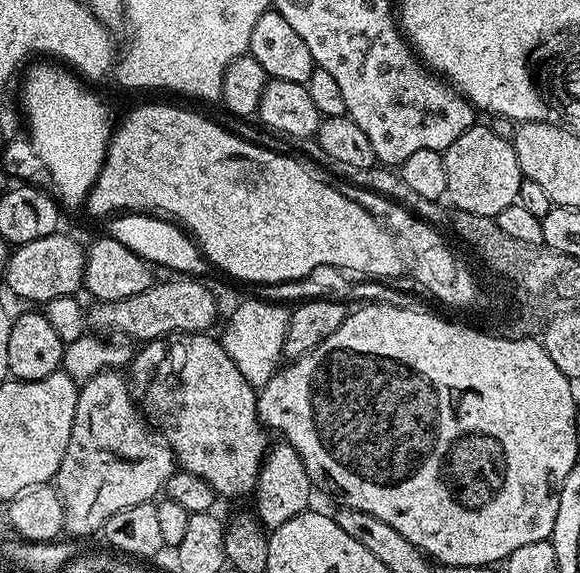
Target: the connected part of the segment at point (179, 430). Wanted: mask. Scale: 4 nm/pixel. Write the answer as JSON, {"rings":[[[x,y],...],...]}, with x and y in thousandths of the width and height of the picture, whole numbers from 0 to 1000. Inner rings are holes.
{"rings":[[[300,579],[272,593],[250,595],[240,606],[245,609],[238,607],[229,616],[221,649],[238,663],[252,663],[259,649],[266,649],[266,658],[253,667],[245,691],[241,684],[241,705],[260,749],[271,750],[278,766],[300,784],[305,815],[316,824],[329,824],[352,834],[352,841],[366,848],[371,867],[429,867],[452,818],[452,805],[459,799],[462,754],[445,731],[441,677],[388,614],[381,592],[369,588],[367,593],[366,588],[367,585],[352,579]]]}

